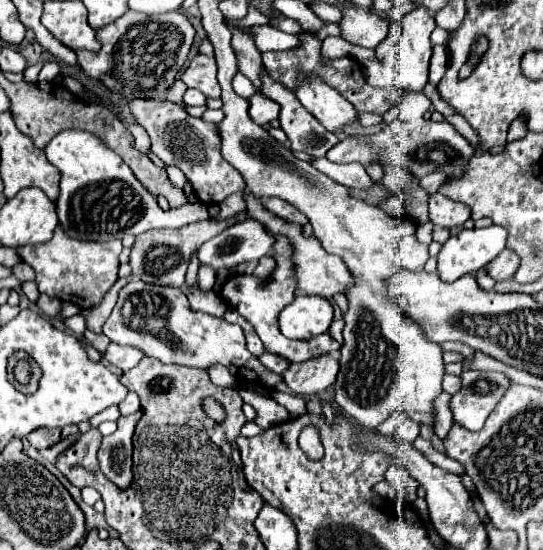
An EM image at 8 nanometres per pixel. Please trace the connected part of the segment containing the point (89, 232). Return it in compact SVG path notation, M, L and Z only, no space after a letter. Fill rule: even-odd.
M64 130L52 138L52 146L44 148L46 158L62 172L60 198L56 210L60 226L70 238L76 240L120 240L124 234L138 236L150 228L178 228L196 220L208 220L208 208L204 204L186 203L164 211L154 196L134 180L132 170L114 154L102 140L84 130Z

